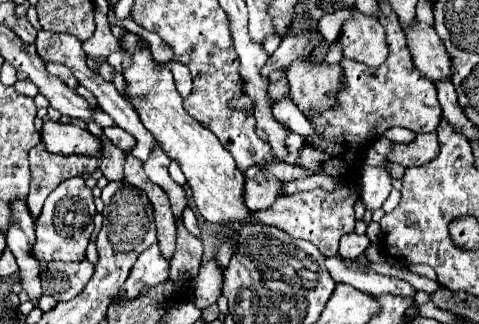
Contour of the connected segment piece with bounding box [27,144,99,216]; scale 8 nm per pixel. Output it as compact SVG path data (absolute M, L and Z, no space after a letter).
M37 144L29 152L31 164L31 190L27 196L27 206L33 216L39 216L45 198L67 178L93 172L99 162L85 156L61 156L45 152L43 144Z

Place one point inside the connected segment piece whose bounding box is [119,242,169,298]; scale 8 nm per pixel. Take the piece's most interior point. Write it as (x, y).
(151, 268)

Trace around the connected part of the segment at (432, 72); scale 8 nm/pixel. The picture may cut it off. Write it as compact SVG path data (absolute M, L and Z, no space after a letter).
M415 22L413 30L405 34L407 34L407 44L411 50L415 68L423 76L429 76L429 80L435 80L435 84L441 80L449 80L451 58L443 46L443 40L437 36L435 28Z

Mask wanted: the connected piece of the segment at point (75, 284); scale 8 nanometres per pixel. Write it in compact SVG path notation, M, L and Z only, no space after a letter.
M89 260L81 262L49 262L47 270L41 274L43 294L53 296L57 302L73 300L93 276L93 264Z

